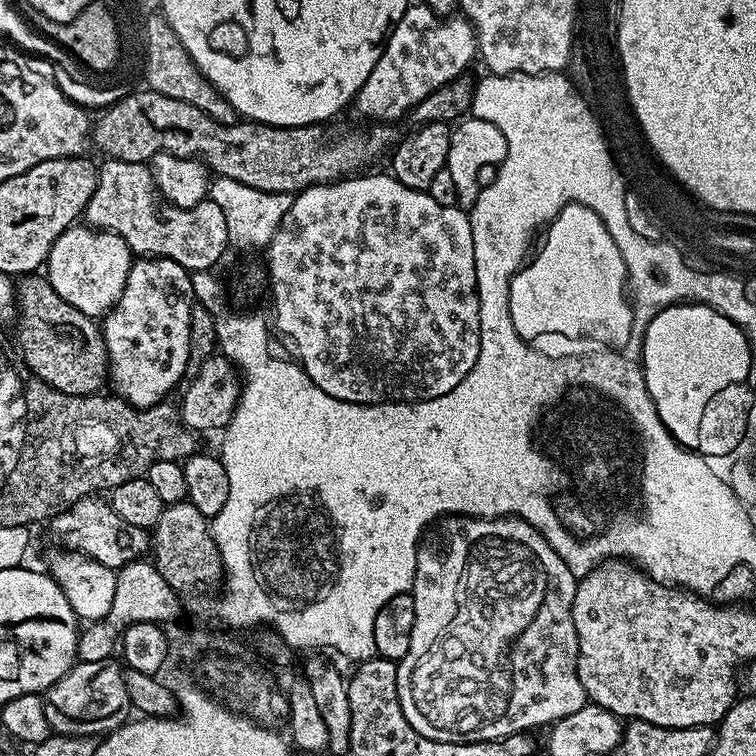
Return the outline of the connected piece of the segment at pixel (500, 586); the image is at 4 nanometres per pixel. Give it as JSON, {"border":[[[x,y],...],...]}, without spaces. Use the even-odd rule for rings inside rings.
{"border":[[[445,516],[445,517],[443,517],[443,519],[441,519],[441,520],[440,520],[440,521],[439,521],[439,523],[437,523],[437,524],[436,524],[436,525],[435,525],[435,527],[433,527],[433,528],[432,528],[432,529],[431,529],[431,531],[429,531],[429,532],[428,532],[428,533],[427,533],[427,535],[425,535],[425,536],[424,536],[424,537],[423,537],[423,539],[421,539],[421,541],[420,541],[420,549],[419,549],[419,550],[418,550],[418,554],[417,554],[417,555],[416,555],[416,573],[415,573],[415,574],[414,574],[414,582],[413,582],[413,583],[412,583],[412,590],[411,590],[411,593],[410,593],[410,595],[411,595],[411,596],[412,596],[412,597],[413,597],[413,598],[414,598],[414,624],[413,624],[413,626],[412,626],[412,633],[411,633],[411,634],[410,634],[410,650],[406,650],[406,654],[405,654],[405,655],[404,655],[404,657],[402,657],[402,659],[401,659],[401,660],[400,660],[400,661],[399,661],[399,662],[398,662],[398,663],[397,663],[397,665],[396,665],[396,701],[398,701],[398,703],[399,703],[399,704],[400,704],[400,709],[401,709],[401,710],[402,710],[402,714],[406,714],[406,722],[410,722],[410,726],[414,726],[414,730],[418,730],[418,734],[422,734],[422,735],[423,735],[423,736],[425,736],[425,737],[426,737],[426,738],[430,738],[430,739],[431,739],[431,740],[437,740],[437,741],[438,741],[438,742],[462,742],[462,743],[463,743],[463,744],[465,744],[465,743],[466,743],[466,742],[476,742],[476,730],[478,730],[478,728],[480,728],[480,726],[484,726],[484,724],[488,724],[488,722],[490,722],[490,724],[494,724],[494,734],[500,734],[500,738],[502,738],[502,734],[506,734],[506,735],[507,735],[507,736],[514,736],[514,735],[517,735],[517,734],[522,734],[522,733],[525,733],[525,732],[526,732],[526,731],[527,731],[527,730],[532,730],[532,729],[528,729],[528,728],[536,728],[536,727],[538,727],[538,726],[539,726],[539,724],[544,724],[544,725],[543,725],[543,726],[551,726],[551,725],[553,725],[553,724],[555,724],[555,723],[556,723],[556,721],[558,721],[558,720],[561,720],[561,719],[562,719],[562,718],[566,718],[566,714],[575,714],[575,713],[576,713],[576,711],[578,711],[578,710],[582,710],[582,706],[583,706],[583,705],[584,705],[584,704],[586,704],[586,703],[589,703],[589,698],[588,698],[588,695],[587,695],[587,694],[586,694],[586,690],[585,690],[585,689],[584,689],[584,687],[583,687],[583,686],[582,686],[582,682],[581,682],[581,681],[580,681],[580,679],[579,679],[579,678],[578,678],[578,670],[577,670],[577,669],[576,669],[576,659],[577,659],[577,658],[578,658],[578,634],[577,634],[577,633],[576,633],[576,631],[575,631],[575,630],[574,630],[574,618],[573,618],[573,617],[572,617],[572,607],[573,607],[573,606],[574,606],[574,594],[575,594],[575,593],[576,593],[576,585],[577,585],[577,583],[578,583],[578,577],[577,577],[577,576],[575,576],[575,575],[574,575],[574,574],[570,574],[570,566],[566,566],[566,562],[562,562],[562,558],[558,558],[558,554],[554,554],[554,550],[553,550],[553,549],[552,549],[552,548],[551,548],[551,546],[549,546],[549,545],[548,545],[548,543],[547,543],[547,542],[546,542],[546,538],[542,538],[542,534],[541,534],[541,533],[540,533],[540,532],[539,532],[539,531],[538,531],[538,530],[534,530],[534,526],[530,526],[530,525],[529,525],[529,524],[528,524],[528,523],[526,523],[526,521],[525,521],[525,520],[517,520],[517,519],[516,519],[516,517],[514,517],[514,516],[498,516],[498,517],[496,517],[496,519],[494,519],[494,520],[480,520],[480,519],[479,519],[479,518],[478,518],[478,517],[477,517],[477,516]],[[506,680],[512,680],[512,682],[514,682],[514,684],[512,684],[512,686],[514,686],[514,688],[512,688],[512,694],[510,694],[510,698],[508,698],[508,708],[506,708]]]}

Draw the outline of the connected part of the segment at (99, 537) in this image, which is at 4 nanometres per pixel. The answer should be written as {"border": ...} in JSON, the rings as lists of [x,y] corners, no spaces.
{"border":[[[89,498],[74,502],[65,512],[58,513],[50,522],[52,532],[70,552],[80,552],[92,560],[102,562],[102,566],[117,570],[134,560],[139,560],[149,551],[150,536],[130,522],[122,522],[107,499]]]}

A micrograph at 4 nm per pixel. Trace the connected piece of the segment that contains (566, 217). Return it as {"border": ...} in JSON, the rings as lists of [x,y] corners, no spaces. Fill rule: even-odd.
{"border":[[[567,204],[547,225],[548,233],[544,236],[544,245],[536,257],[533,255],[512,275],[508,282],[508,317],[514,322],[514,330],[523,340],[536,342],[536,333],[555,331],[557,334],[586,335],[591,333],[599,342],[608,344],[615,350],[624,350],[632,336],[633,301],[625,290],[629,287],[630,264],[618,250],[610,230],[606,230],[602,218],[590,210],[590,206]],[[536,290],[566,290],[570,292],[536,292]]]}

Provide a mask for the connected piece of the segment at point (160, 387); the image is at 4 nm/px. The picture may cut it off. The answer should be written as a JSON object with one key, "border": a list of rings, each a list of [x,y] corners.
{"border":[[[161,256],[133,259],[120,301],[103,317],[111,391],[136,408],[161,403],[189,371],[192,277],[193,273],[178,262]]]}

